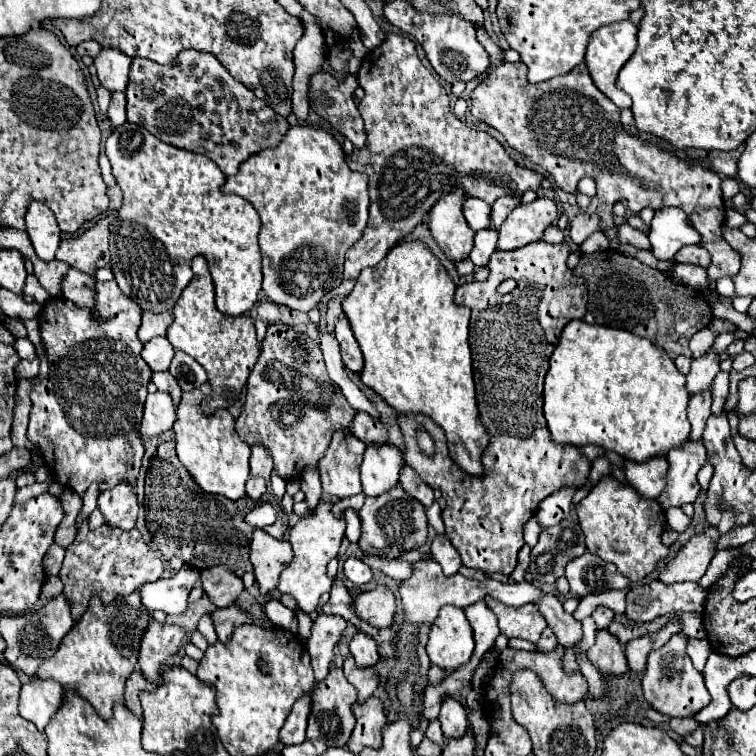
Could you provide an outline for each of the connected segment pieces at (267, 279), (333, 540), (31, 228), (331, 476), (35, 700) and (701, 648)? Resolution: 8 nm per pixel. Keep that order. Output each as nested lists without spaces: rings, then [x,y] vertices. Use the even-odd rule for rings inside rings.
[[[307,125],[289,127],[281,145],[243,161],[239,171],[227,177],[221,191],[247,199],[261,217],[259,249],[263,257],[263,291],[273,303],[309,313],[325,293],[343,281],[345,253],[363,237],[369,221],[369,193],[365,175],[349,171],[343,147],[331,133]]]
[[[319,501],[319,505],[291,529],[289,543],[295,551],[295,557],[289,563],[289,567],[281,573],[277,589],[281,593],[295,595],[303,611],[315,611],[319,605],[319,597],[331,589],[331,581],[327,577],[327,563],[339,553],[343,535],[345,535],[345,515],[341,513],[341,517],[335,517],[329,501]]]
[[[31,201],[27,207],[25,221],[27,221],[27,233],[35,247],[35,253],[45,261],[55,259],[55,251],[61,241],[59,237],[61,231],[57,227],[53,211],[39,201]]]
[[[349,429],[333,433],[327,453],[317,465],[325,493],[337,499],[361,493],[359,465],[363,451],[365,445]]]
[[[31,677],[31,681],[21,687],[19,713],[23,719],[31,721],[39,731],[43,731],[51,715],[61,705],[61,699],[63,687],[57,681]]]
[[[689,639],[689,655],[691,657],[697,657],[699,655],[699,663],[693,663],[699,673],[703,673],[703,667],[705,667],[705,661],[707,661],[709,653],[711,653],[711,647],[709,647],[709,641],[707,639],[701,639],[701,641]]]

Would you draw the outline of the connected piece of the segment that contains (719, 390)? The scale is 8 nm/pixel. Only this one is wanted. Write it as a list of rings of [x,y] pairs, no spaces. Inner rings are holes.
[[[720,371],[711,385],[713,415],[719,415],[723,411],[723,405],[729,392],[729,373]]]

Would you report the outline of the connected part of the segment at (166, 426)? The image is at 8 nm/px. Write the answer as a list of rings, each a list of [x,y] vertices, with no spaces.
[[[153,393],[147,395],[145,401],[145,413],[141,421],[141,435],[143,437],[153,437],[167,433],[173,429],[173,423],[177,421],[177,407],[173,405],[173,399],[169,393]]]

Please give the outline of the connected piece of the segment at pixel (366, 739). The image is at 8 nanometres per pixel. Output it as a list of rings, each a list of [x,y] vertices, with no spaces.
[[[369,697],[365,703],[355,703],[353,713],[357,717],[357,725],[347,747],[357,755],[365,747],[379,749],[381,747],[381,731],[387,725],[387,715],[383,709],[383,701],[377,697]]]

